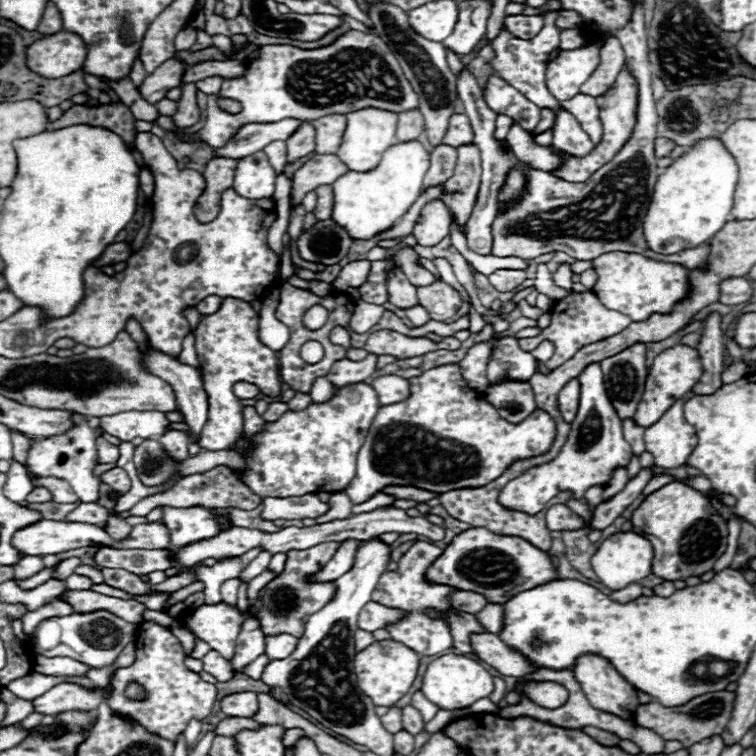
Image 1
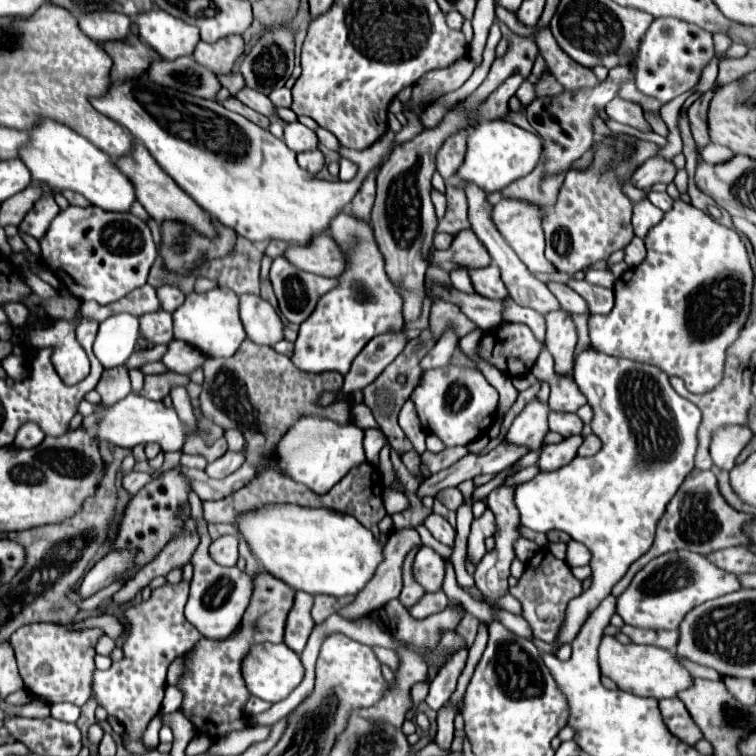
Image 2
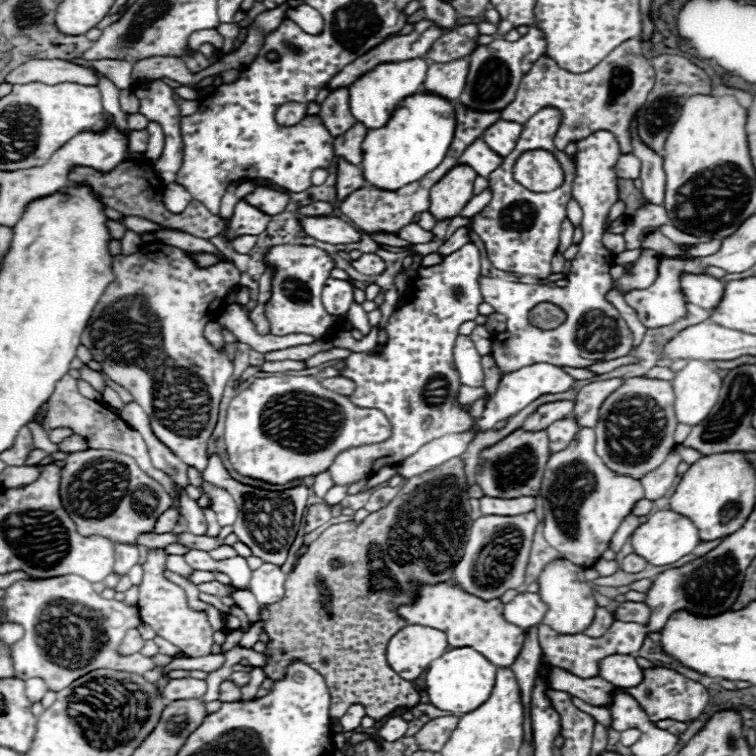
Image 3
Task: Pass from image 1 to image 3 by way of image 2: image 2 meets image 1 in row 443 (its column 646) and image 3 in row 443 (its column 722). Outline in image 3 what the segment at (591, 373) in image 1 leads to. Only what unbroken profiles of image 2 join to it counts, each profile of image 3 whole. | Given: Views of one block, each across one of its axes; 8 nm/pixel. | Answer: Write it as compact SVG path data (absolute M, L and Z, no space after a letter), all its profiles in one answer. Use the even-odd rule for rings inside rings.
M582 428L566 450L550 456L540 488L540 496L544 500L546 542L556 548L562 558L582 568L590 568L600 560L604 550L608 550L618 526L632 512L634 504L644 498L640 480L612 474L612 470L608 470L594 452L594 446L594 430Z

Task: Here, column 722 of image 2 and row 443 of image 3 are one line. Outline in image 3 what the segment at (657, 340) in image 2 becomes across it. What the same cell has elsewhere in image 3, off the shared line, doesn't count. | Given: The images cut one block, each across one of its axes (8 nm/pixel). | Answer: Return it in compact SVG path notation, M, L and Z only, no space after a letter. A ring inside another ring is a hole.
M282 376L282 378L256 378L254 384L244 388L228 408L226 416L226 454L232 462L232 468L242 476L260 478L270 484L288 484L310 474L320 474L330 468L334 458L350 448L376 444L390 436L390 422L380 410L358 408L346 396L332 394L324 390L320 382L312 376Z

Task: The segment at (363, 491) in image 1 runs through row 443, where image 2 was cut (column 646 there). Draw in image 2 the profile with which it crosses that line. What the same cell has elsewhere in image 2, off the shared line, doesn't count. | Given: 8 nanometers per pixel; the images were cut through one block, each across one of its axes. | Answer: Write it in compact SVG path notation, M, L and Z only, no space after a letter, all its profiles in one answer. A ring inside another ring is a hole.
M592 348L576 358L574 380L580 392L592 406L594 418L590 422L592 432L602 440L598 454L590 458L576 456L570 464L554 472L540 472L532 480L514 488L514 504L520 512L520 524L534 532L562 530L572 540L582 542L592 552L592 586L568 604L566 620L562 624L556 646L572 642L580 626L590 612L610 594L612 586L626 574L630 564L644 556L654 542L656 524L664 514L664 508L676 496L680 482L694 470L694 456L698 450L698 426L702 420L700 408L690 400L678 396L668 382L668 376L650 364L640 364L624 358L612 358Z

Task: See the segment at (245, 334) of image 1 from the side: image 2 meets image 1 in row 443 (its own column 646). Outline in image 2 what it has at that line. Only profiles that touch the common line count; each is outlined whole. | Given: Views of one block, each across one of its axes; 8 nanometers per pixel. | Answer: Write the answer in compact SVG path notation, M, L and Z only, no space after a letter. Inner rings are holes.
M644 199L633 206L632 226L634 226L634 234L638 238L646 238L648 230L654 228L660 220L662 220L664 212L654 206L648 199Z

